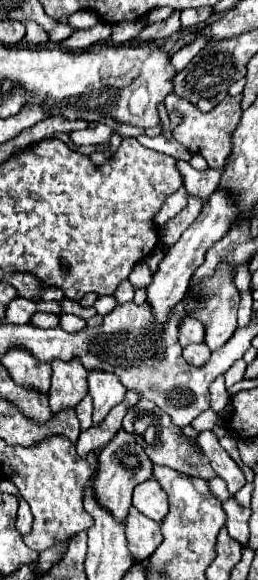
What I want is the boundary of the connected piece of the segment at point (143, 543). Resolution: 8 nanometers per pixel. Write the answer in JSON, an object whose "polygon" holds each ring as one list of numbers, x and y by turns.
{"polygon":[[130,508,128,520,126,520,126,540,128,540,128,550,132,558,136,562,144,562,154,554,154,550,162,542,160,524,140,514,136,508]]}

